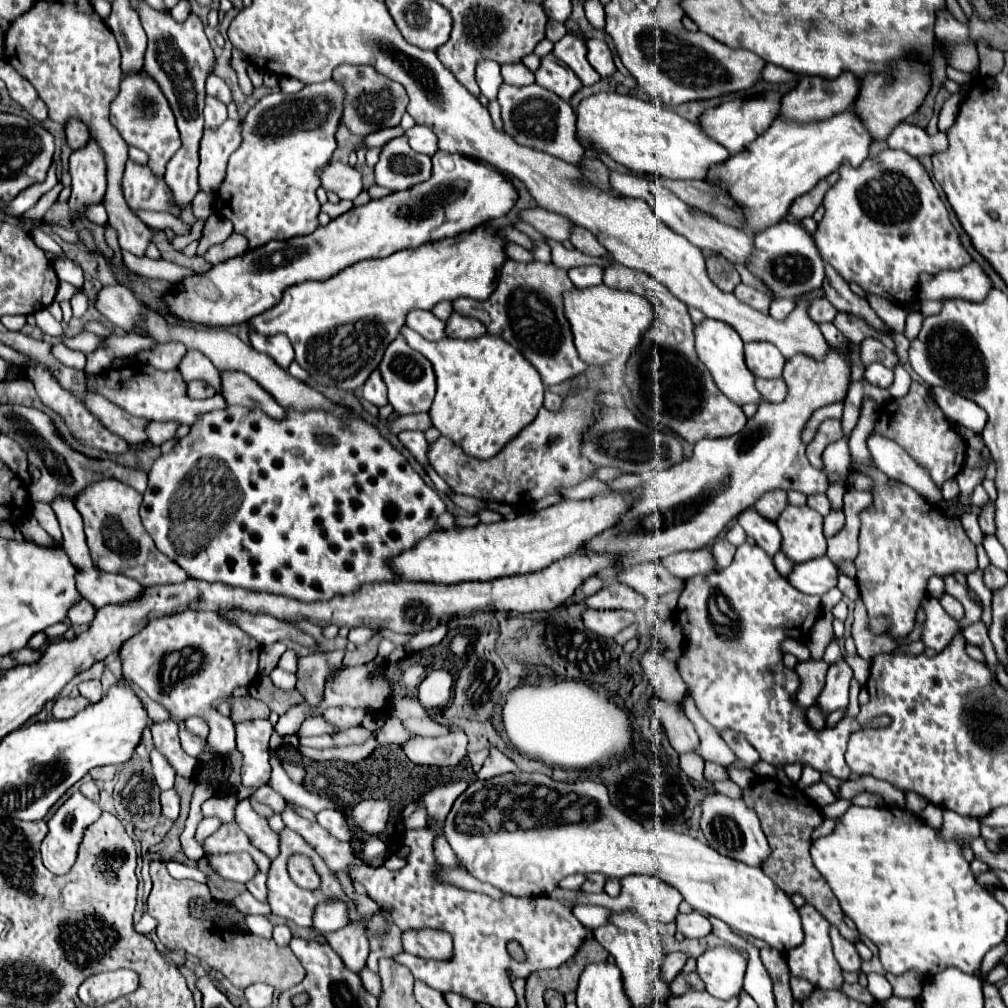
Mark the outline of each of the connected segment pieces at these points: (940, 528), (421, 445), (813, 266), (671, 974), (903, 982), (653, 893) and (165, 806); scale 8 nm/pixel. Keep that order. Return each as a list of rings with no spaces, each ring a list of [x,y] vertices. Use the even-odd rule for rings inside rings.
[[[859,468],[875,480],[873,508],[861,512],[861,530],[859,530],[859,554],[853,560],[857,570],[857,586],[861,592],[869,618],[887,618],[891,630],[887,636],[893,640],[907,638],[915,628],[915,608],[925,596],[925,584],[929,576],[947,576],[953,572],[973,572],[977,570],[977,552],[975,544],[963,532],[959,520],[947,520],[937,508],[931,508],[925,500],[919,500],[919,494],[909,486],[889,488],[887,476],[877,468]]]
[[[403,430],[397,434],[397,438],[401,440],[401,444],[415,456],[417,462],[427,462],[427,452],[429,452],[429,444],[425,440],[423,432],[411,432],[411,430]]]
[[[781,220],[769,226],[765,232],[755,236],[755,268],[753,272],[773,290],[777,298],[795,298],[807,290],[819,288],[825,278],[823,258],[815,246],[815,240],[809,230],[801,224]]]
[[[673,952],[673,954],[667,954],[665,960],[663,960],[663,978],[665,978],[667,982],[671,982],[671,980],[683,970],[687,958],[689,958],[689,956],[687,956],[685,952]]]
[[[905,972],[905,974],[885,974],[885,978],[893,986],[893,996],[897,998],[919,998],[923,976],[919,972]]]
[[[627,876],[621,880],[621,894],[617,898],[611,898],[602,893],[585,893],[576,890],[566,890],[558,887],[552,893],[548,894],[552,898],[563,898],[571,900],[575,906],[584,904],[599,905],[605,908],[613,908],[615,910],[633,910],[635,914],[639,914],[639,918],[643,918],[645,922],[649,920],[657,920],[657,922],[673,922],[677,916],[677,908],[683,902],[683,896],[669,884],[665,884],[663,880],[657,880],[653,876]]]
[[[165,790],[161,792],[161,814],[175,822],[177,816],[179,816],[179,796],[175,790]]]

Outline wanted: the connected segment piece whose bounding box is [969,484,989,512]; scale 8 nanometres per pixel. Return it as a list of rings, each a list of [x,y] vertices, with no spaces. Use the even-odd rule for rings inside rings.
[[[977,484],[977,486],[975,486],[975,490],[973,490],[973,494],[969,496],[969,502],[975,506],[975,512],[979,510],[979,506],[981,506],[981,504],[985,504],[985,500],[989,500],[987,492],[983,490],[983,486],[981,486],[981,484]]]

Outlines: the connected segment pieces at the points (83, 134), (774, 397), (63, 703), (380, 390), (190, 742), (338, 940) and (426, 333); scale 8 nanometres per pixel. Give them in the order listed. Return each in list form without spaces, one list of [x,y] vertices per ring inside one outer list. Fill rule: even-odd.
[[[69,120],[67,128],[65,128],[65,134],[67,134],[67,144],[71,146],[73,152],[79,150],[81,146],[87,146],[87,140],[91,140],[87,128],[79,120]]]
[[[757,378],[755,386],[763,394],[763,400],[767,402],[781,402],[787,396],[787,384],[783,378],[775,378],[775,380]]]
[[[77,696],[77,698],[57,698],[55,700],[55,706],[53,706],[53,716],[55,718],[73,718],[77,712],[85,710],[87,706],[91,706],[91,702],[87,702],[87,698],[83,696]]]
[[[379,370],[371,372],[371,376],[367,378],[367,382],[361,388],[361,396],[375,406],[387,404],[387,386],[383,386],[383,378],[381,378]]]
[[[181,722],[181,726],[179,726],[179,738],[181,738],[183,750],[185,750],[189,756],[199,756],[199,754],[203,752],[203,748],[205,748],[205,742],[203,742],[201,738],[193,736],[193,734],[185,728],[183,722]]]
[[[353,922],[353,926],[347,924],[343,930],[335,930],[333,934],[323,934],[315,928],[311,930],[327,940],[327,944],[341,956],[349,970],[359,972],[365,966],[369,954],[369,940],[363,934],[363,926],[359,926],[359,922]]]
[[[411,310],[407,316],[407,324],[427,340],[441,340],[447,336],[445,322],[435,318],[435,314],[431,314],[429,310]]]

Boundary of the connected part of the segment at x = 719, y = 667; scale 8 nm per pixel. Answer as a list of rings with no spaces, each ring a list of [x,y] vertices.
[[[745,542],[737,548],[737,554],[727,568],[717,574],[689,578],[685,582],[675,608],[675,620],[683,630],[683,654],[675,664],[681,678],[691,690],[691,698],[695,700],[697,710],[717,732],[729,728],[745,734],[751,746],[755,746],[755,750],[761,754],[761,760],[773,766],[803,764],[813,766],[815,770],[831,774],[839,780],[847,780],[851,776],[851,770],[845,762],[845,748],[851,732],[859,728],[859,722],[855,722],[855,716],[845,716],[833,728],[813,730],[805,716],[807,710],[797,706],[793,698],[799,688],[799,676],[795,670],[783,664],[781,644],[787,638],[805,642],[819,616],[821,598],[795,590],[775,570],[771,556],[767,556],[757,544]]]

